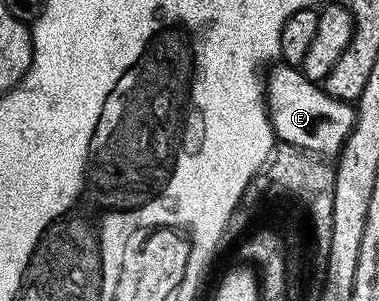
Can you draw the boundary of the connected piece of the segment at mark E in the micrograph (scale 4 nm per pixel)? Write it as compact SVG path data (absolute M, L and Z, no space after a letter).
M277 65L272 68L273 72L268 72L265 83L265 105L269 108L269 124L273 127L274 136L280 142L290 143L300 147L303 151L308 151L318 157L340 156L342 147L349 140L349 134L353 131L353 126L357 120L357 113L352 103L341 103L335 97L331 97L325 92L324 86L312 81L296 67Z

